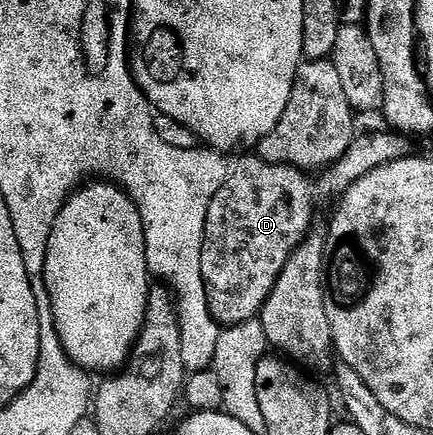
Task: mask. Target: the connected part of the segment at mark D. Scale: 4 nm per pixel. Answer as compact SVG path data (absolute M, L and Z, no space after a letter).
M390 129L382 130L371 131L368 135L356 134L343 156L316 175L302 171L300 167L270 163L255 153L236 158L239 160L228 170L225 185L217 189L217 197L213 197L213 205L209 205L209 213L205 217L205 241L201 249L201 277L205 277L209 309L220 328L241 325L258 316L269 293L273 293L273 285L277 285L277 277L281 277L281 269L285 269L285 261L289 261L291 254L301 246L314 228L311 226L315 223L315 214L322 203L341 197L352 185L361 181L365 173L411 156L412 140L408 136Z

